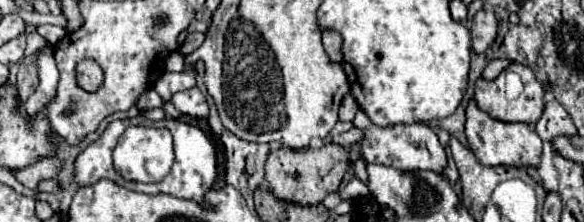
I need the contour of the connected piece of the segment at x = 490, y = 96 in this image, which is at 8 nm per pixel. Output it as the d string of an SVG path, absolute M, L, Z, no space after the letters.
M512 63L506 71L514 71L522 77L524 83L524 91L520 97L516 99L506 99L504 95L504 77L506 73L502 73L500 77L486 81L486 79L478 79L476 81L476 101L478 107L482 111L486 111L490 117L500 119L500 121L510 121L510 123L536 123L540 119L540 113L544 113L544 87L540 85L540 81L536 81L532 69L520 65L520 63Z

